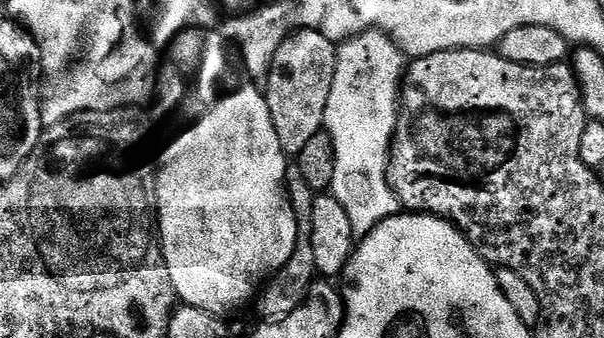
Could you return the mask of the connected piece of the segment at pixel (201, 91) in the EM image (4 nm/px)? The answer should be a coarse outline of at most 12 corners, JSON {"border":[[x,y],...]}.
{"border":[[222,34],[157,75],[157,230],[220,317],[293,257],[289,157]]}

